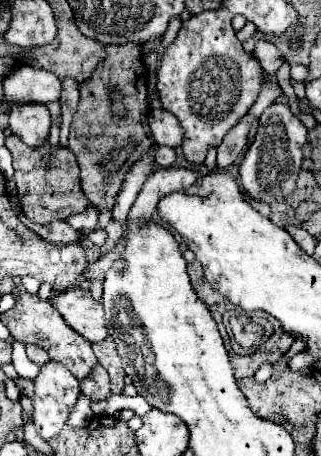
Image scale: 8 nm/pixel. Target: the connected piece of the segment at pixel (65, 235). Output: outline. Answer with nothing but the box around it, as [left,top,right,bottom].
[21,213,83,245]

